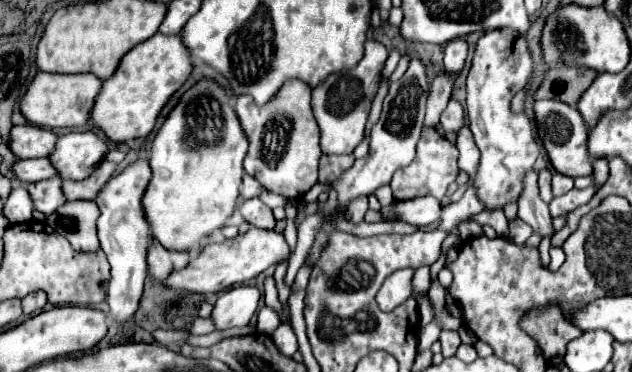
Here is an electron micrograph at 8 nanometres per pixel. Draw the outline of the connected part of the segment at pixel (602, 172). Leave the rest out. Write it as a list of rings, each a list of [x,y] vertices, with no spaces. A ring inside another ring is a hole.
[[[596,158],[594,160],[594,184],[604,184],[610,176],[610,168],[608,168],[608,158]]]

